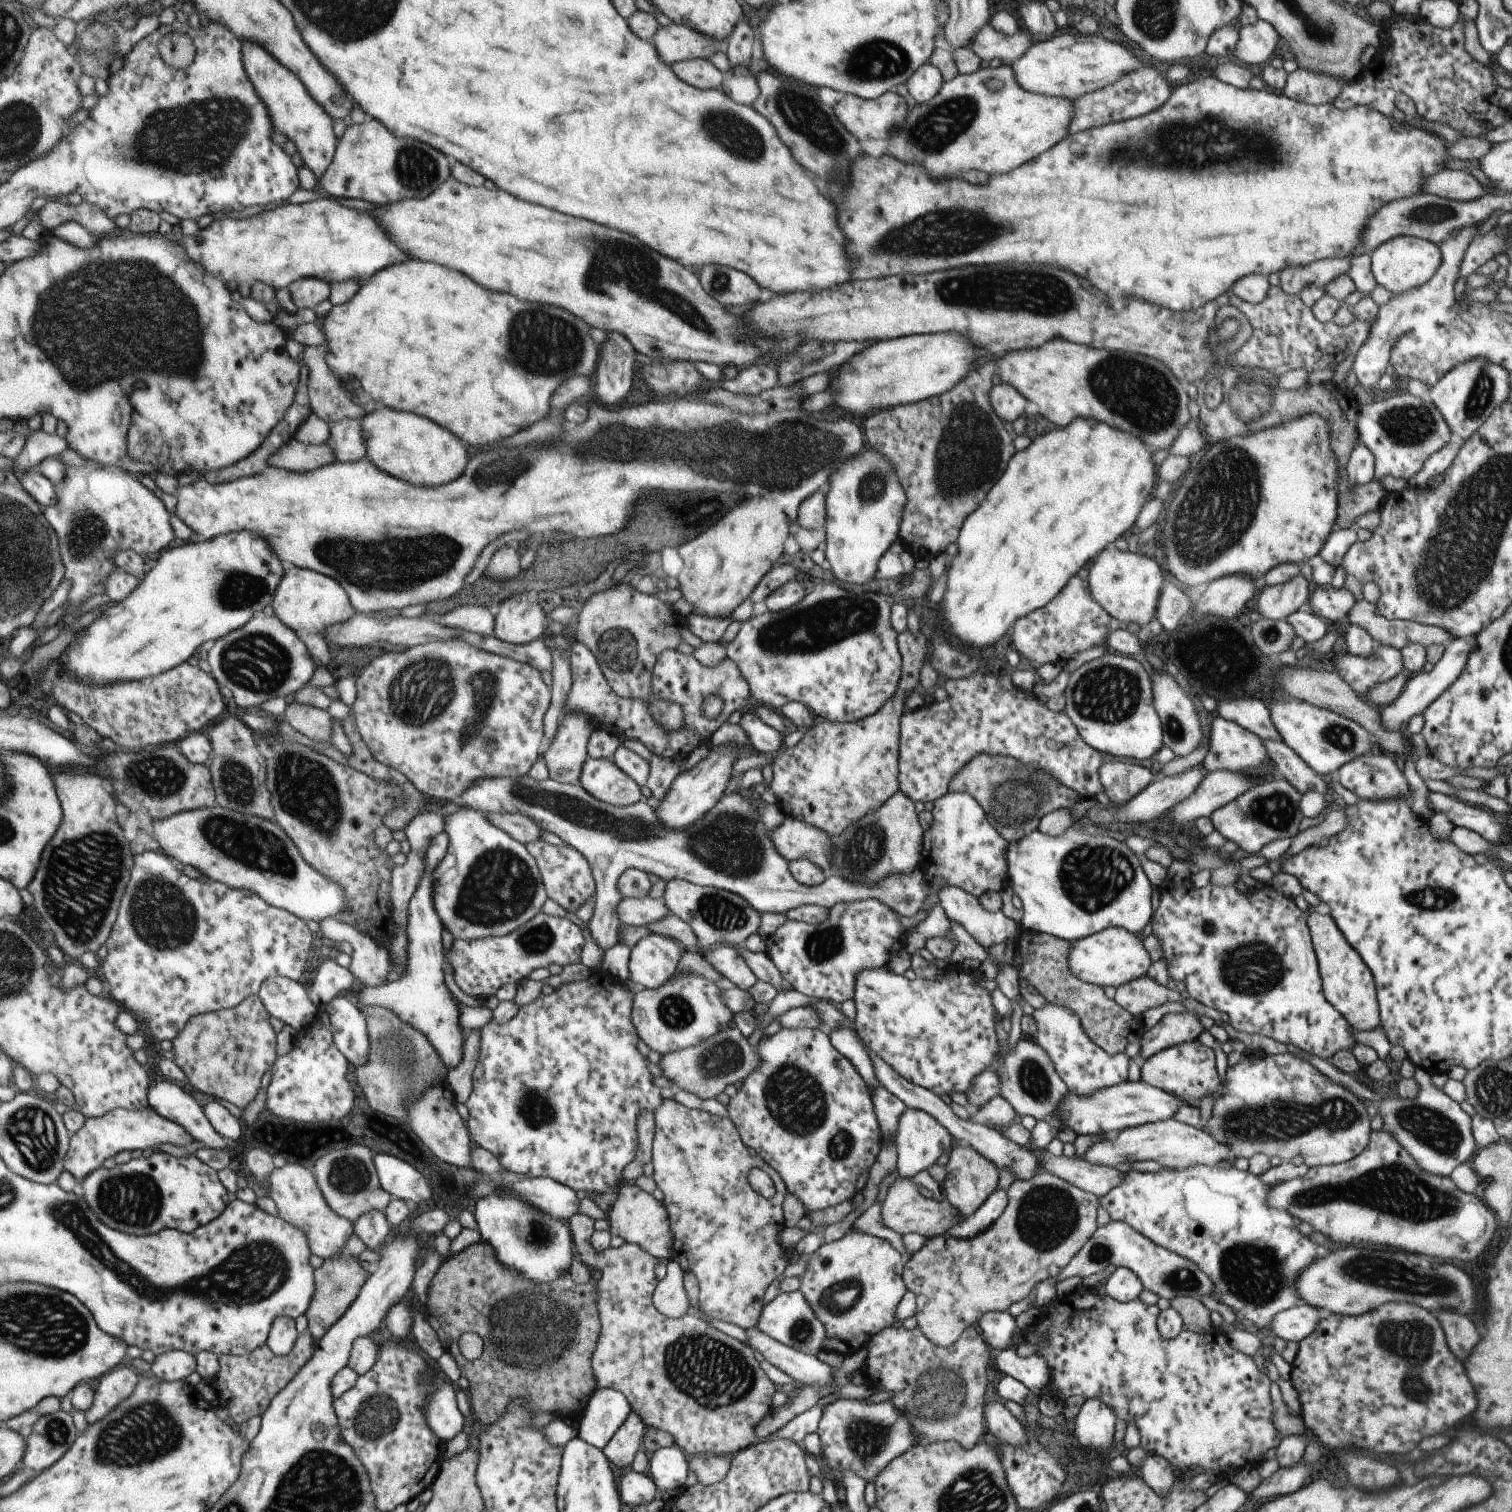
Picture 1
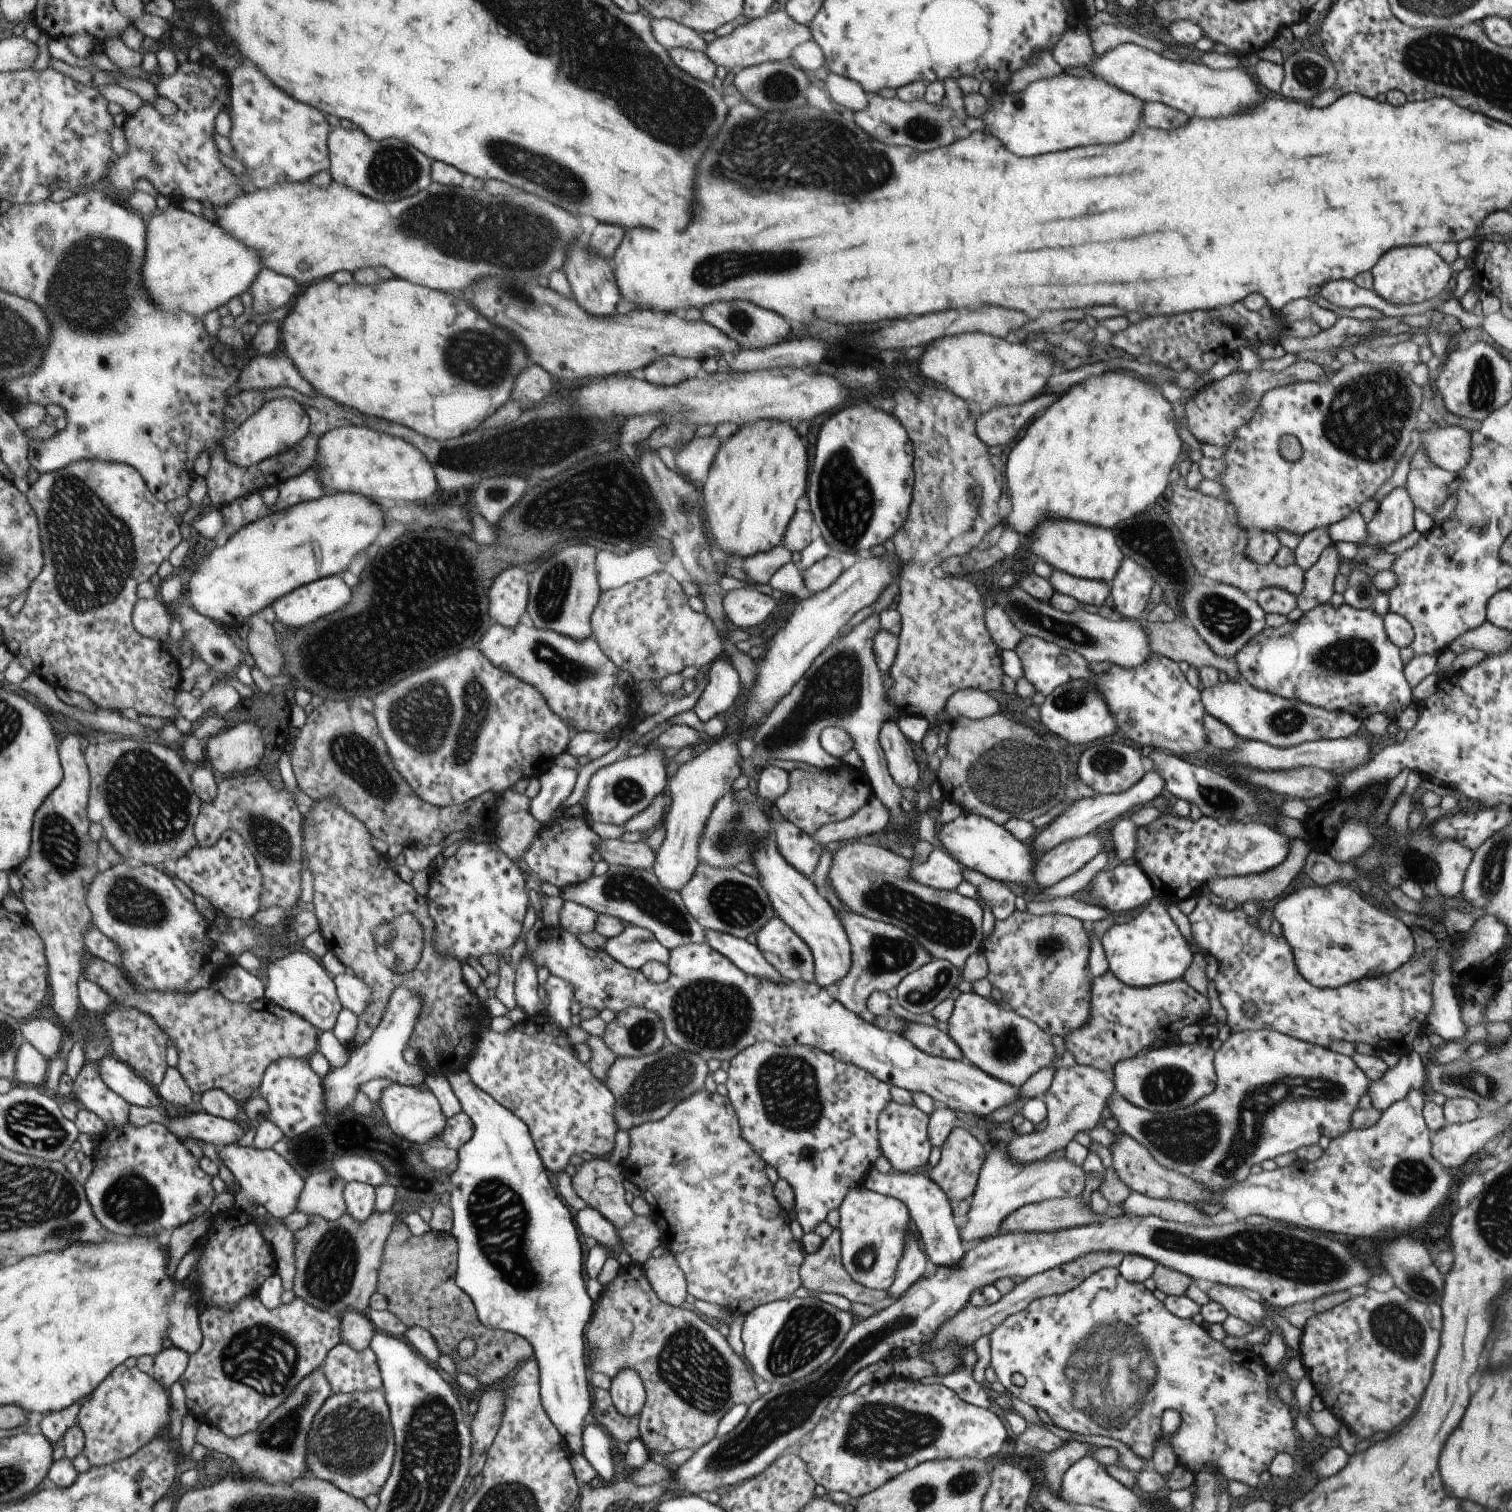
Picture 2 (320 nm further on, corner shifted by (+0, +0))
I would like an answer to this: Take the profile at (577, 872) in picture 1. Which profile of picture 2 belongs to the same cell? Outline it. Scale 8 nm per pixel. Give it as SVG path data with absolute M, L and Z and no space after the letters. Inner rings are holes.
M560 816L553 822L543 824L522 854L522 859L531 874L537 876L537 885L540 885L540 882L548 882L560 889L582 883L591 876L591 868L594 865L591 854L595 852L599 840L599 836L583 818Z

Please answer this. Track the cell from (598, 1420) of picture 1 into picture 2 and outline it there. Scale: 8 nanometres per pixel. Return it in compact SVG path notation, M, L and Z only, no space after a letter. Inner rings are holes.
M594 1420L582 1428L582 1451L587 1464L600 1476L601 1481L613 1480L613 1460L611 1460L610 1436Z

